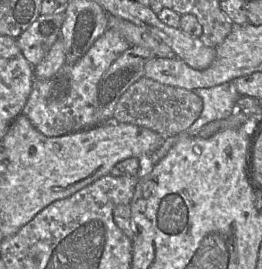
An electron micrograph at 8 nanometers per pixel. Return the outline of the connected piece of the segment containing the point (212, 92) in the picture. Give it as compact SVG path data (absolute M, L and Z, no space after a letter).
M232 81L211 88L193 90L202 100L202 111L199 117L183 133L178 135L195 135L204 125L225 119L233 113L233 107L240 95Z

